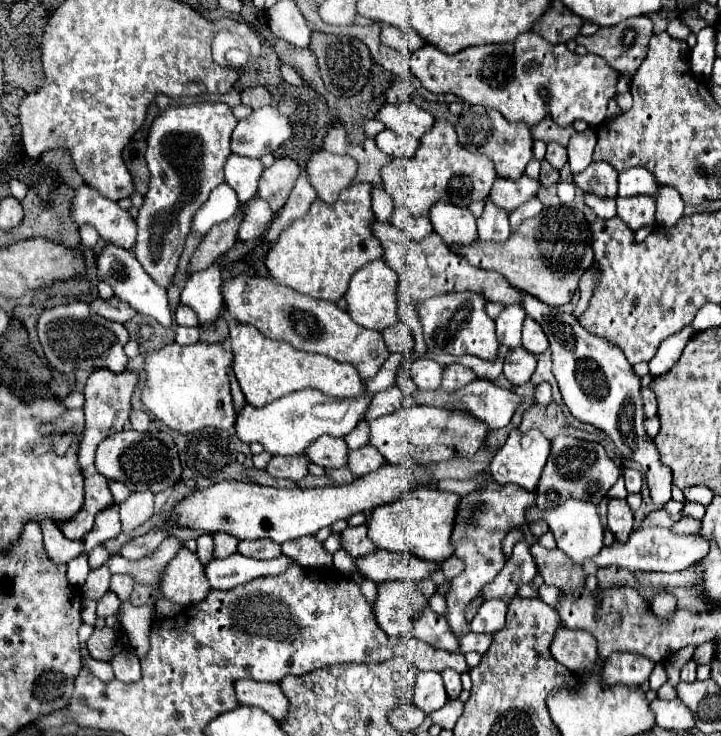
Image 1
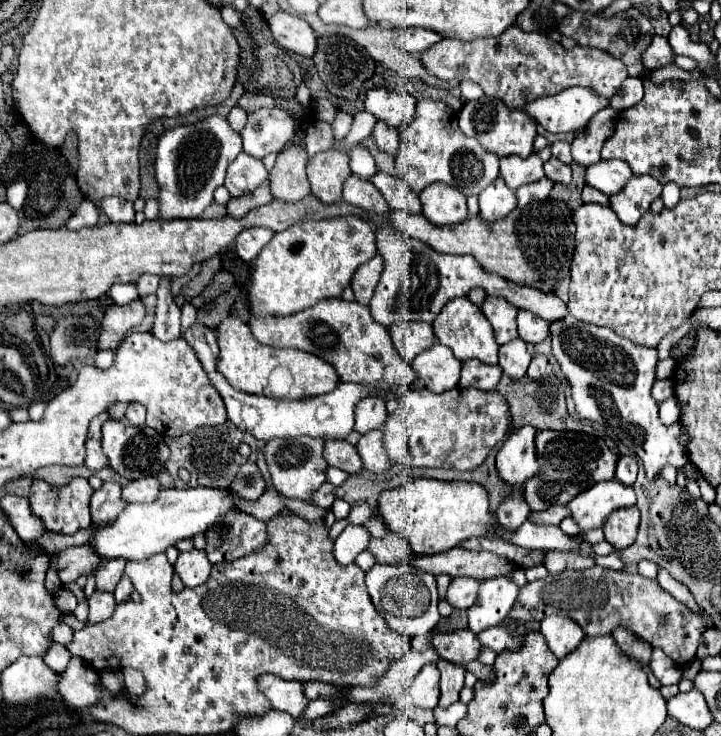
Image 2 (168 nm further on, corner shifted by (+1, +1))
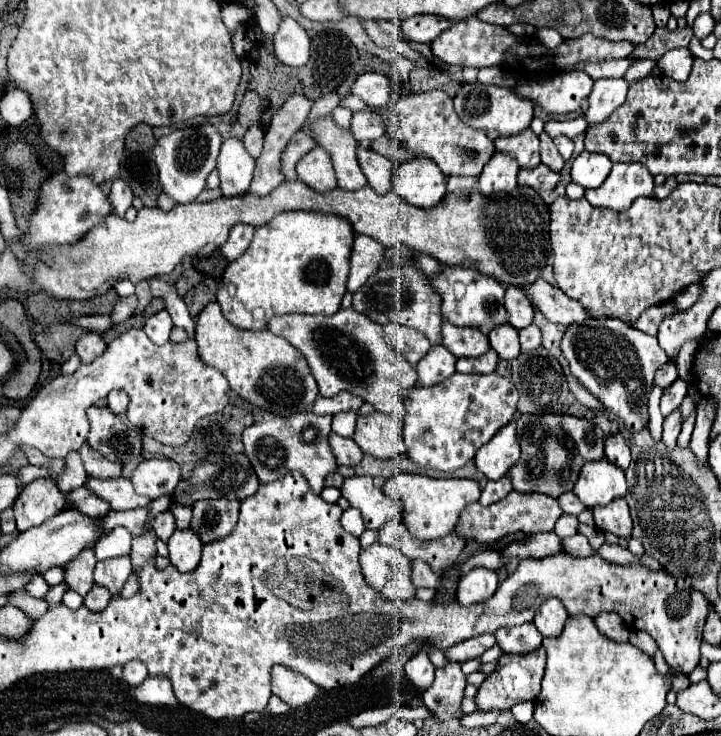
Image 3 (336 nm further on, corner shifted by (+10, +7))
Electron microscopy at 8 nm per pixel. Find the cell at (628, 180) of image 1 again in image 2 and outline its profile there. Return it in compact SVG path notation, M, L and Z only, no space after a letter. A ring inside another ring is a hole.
M617 159L599 161L585 171L587 185L591 185L607 195L615 195L617 191L621 191L621 187L625 187L625 183L631 177L633 177L633 171L629 171L629 165L625 161L617 161Z

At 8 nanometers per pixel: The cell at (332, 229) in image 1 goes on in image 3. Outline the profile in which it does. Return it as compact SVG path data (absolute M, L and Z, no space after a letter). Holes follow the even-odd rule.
M288 211L256 227L250 249L232 261L216 295L222 315L242 329L262 331L276 315L334 315L346 293L354 231L338 215Z

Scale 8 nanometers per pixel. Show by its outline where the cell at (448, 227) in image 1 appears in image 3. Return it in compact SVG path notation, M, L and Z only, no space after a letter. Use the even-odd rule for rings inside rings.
M414 157L396 167L396 193L416 207L434 207L446 195L446 175L428 157Z

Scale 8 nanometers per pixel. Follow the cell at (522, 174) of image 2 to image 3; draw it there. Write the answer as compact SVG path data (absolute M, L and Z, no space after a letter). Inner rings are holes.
M526 129L518 137L498 137L496 151L506 151L512 157L516 157L520 167L536 167L540 163L540 141L538 135L532 133L532 129Z

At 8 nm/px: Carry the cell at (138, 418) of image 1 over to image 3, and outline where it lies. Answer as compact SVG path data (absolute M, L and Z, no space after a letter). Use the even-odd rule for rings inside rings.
M112 391L112 393L108 393L108 407L116 415L124 413L126 407L128 407L128 395L124 391Z

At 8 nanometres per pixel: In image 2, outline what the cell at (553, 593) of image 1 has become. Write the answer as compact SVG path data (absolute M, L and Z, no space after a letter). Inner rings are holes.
M509 577L485 579L479 587L477 601L473 607L469 607L469 629L479 633L483 629L501 625L517 601L517 591L519 587Z

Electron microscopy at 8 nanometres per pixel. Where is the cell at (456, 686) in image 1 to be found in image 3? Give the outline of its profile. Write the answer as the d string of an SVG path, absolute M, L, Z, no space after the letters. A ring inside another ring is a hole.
M452 663L444 669L436 669L434 683L424 691L424 705L426 709L438 719L460 719L462 713L462 699L466 689L466 675L460 669L460 663Z

